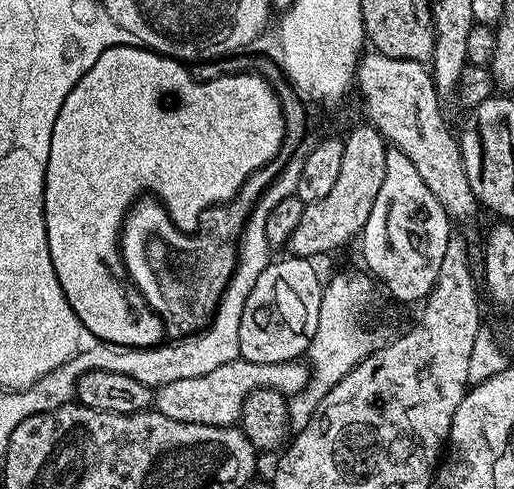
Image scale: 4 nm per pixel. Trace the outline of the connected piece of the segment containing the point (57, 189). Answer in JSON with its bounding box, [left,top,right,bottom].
[43,46,285,347]

